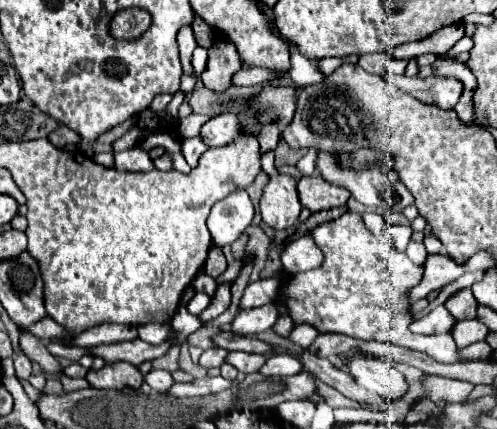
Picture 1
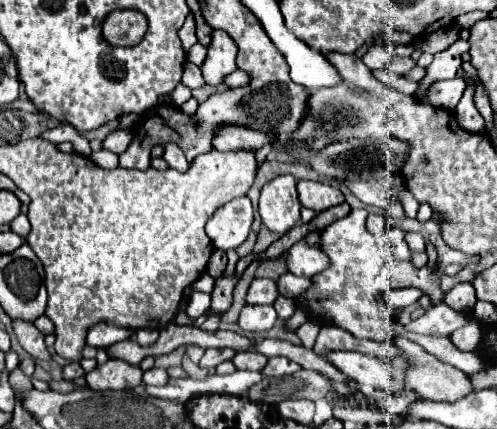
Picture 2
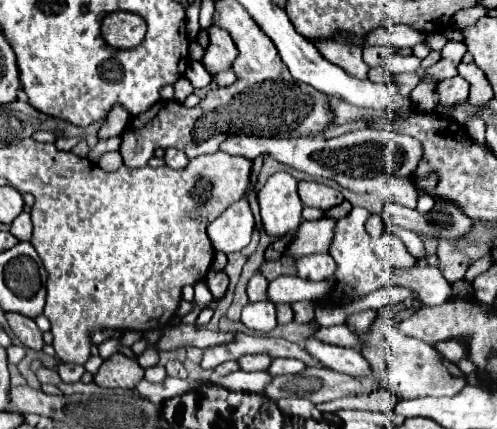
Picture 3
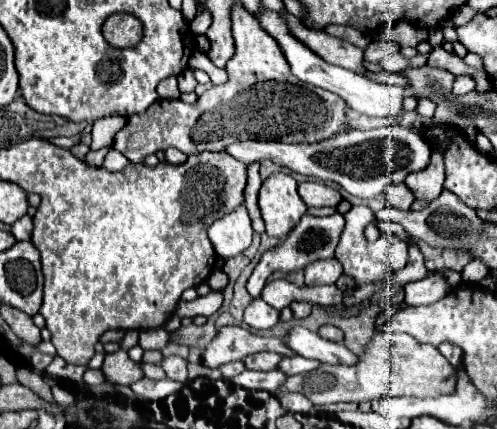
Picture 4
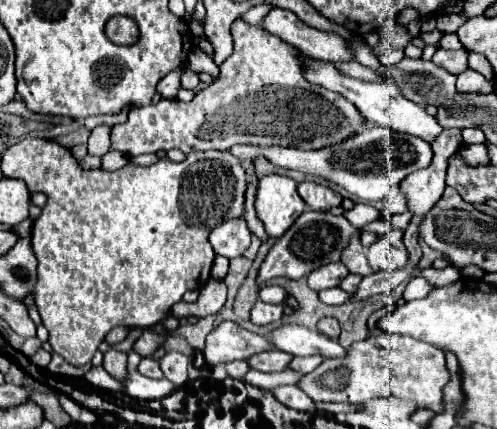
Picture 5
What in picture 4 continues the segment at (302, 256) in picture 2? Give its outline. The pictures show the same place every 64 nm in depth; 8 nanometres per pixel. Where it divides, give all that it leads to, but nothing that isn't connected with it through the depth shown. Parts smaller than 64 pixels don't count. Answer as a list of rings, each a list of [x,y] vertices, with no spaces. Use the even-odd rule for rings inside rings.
[[[330,258],[330,260],[314,260],[304,268],[304,278],[308,286],[316,284],[334,284],[342,276],[340,262]]]

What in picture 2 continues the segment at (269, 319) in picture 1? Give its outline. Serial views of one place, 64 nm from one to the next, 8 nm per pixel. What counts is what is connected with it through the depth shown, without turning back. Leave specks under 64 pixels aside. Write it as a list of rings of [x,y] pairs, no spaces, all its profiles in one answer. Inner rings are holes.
[[[244,306],[238,318],[238,326],[246,332],[266,332],[278,322],[274,306]]]

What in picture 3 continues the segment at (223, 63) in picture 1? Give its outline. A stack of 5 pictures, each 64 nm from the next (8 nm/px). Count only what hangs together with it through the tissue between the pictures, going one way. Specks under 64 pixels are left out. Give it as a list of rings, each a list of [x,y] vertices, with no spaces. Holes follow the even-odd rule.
[[[210,26],[208,30],[210,36],[210,46],[206,48],[206,56],[202,58],[202,66],[210,76],[216,76],[222,70],[232,68],[232,60],[238,56],[236,44],[232,42],[230,34],[224,32],[222,28]]]

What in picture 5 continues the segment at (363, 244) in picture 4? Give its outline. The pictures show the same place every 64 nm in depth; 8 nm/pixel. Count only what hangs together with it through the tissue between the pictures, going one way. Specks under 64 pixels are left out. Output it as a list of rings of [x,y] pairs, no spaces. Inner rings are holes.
[[[356,204],[352,210],[344,212],[344,216],[348,218],[348,222],[356,228],[356,230],[362,230],[368,222],[380,218],[380,212],[376,208],[372,208],[370,204]],[[352,236],[352,240],[348,242],[348,246],[342,250],[342,258],[340,258],[340,260],[346,264],[346,268],[348,268],[352,274],[368,276],[368,274],[376,272],[376,270],[368,264],[368,258],[366,258],[360,240],[354,240],[354,236]]]

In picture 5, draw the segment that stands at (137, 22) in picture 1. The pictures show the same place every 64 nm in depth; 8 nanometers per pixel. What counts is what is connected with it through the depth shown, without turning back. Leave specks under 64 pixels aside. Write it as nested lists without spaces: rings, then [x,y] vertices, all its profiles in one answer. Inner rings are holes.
[[[112,16],[106,22],[104,32],[112,42],[120,46],[130,46],[138,40],[138,24],[128,16]]]

